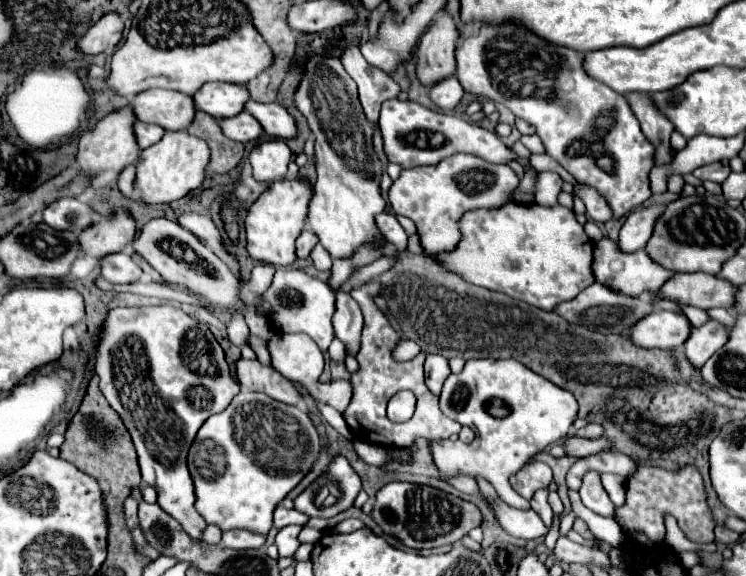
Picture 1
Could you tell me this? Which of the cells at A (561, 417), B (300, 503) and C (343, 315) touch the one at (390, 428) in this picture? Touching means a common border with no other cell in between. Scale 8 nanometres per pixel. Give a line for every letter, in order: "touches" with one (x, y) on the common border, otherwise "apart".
A: touches (445, 415)
B: apart
C: touches (362, 321)

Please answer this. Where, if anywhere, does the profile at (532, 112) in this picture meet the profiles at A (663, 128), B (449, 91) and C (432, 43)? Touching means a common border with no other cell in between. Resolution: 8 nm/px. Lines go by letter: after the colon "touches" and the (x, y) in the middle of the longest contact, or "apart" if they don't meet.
A: touches (640, 128)
B: touches (461, 84)
C: touches (455, 59)

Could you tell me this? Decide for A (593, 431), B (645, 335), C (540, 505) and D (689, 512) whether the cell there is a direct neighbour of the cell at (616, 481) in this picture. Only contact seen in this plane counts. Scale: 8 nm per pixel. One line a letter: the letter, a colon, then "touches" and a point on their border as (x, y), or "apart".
A: apart
B: apart
C: apart
D: touches (625, 495)

